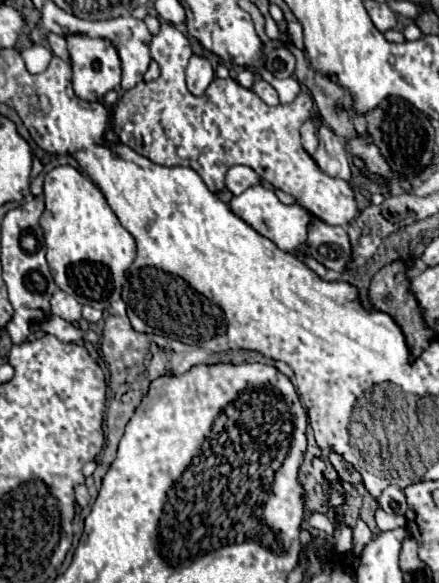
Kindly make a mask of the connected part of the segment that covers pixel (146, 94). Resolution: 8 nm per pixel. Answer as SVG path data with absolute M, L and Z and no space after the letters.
M162 23L160 33L152 37L150 51L152 51L152 59L160 65L162 71L158 79L148 83L146 81L138 83L134 89L126 91L116 103L113 112L113 129L120 143L132 147L136 153L148 157L154 163L190 165L204 179L204 183L212 193L219 193L225 188L224 176L232 165L246 165L252 167L270 185L278 187L284 193L294 195L306 211L310 211L314 217L322 219L324 223L346 227L348 223L354 221L358 213L358 205L348 181L324 175L300 143L298 129L312 115L312 107L314 107L314 101L308 91L300 93L288 105L270 107L254 91L238 85L232 77L226 77L226 79L214 79L208 85L208 91L202 97L196 97L188 91L185 81L185 68L193 54L186 35L178 31L174 25Z

